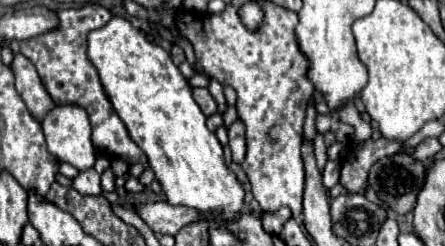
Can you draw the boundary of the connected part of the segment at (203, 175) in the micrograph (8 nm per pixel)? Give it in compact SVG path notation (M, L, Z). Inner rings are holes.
M112 17L104 27L88 33L88 59L98 69L104 91L114 105L118 117L126 125L132 141L146 153L150 169L160 181L166 201L172 205L196 207L200 211L214 209L222 211L226 221L238 219L244 207L244 189L236 181L234 173L224 165L222 145L216 135L206 127L206 115L200 111L192 97L192 87L180 69L172 63L170 55L160 47L152 45L132 23L124 17Z

